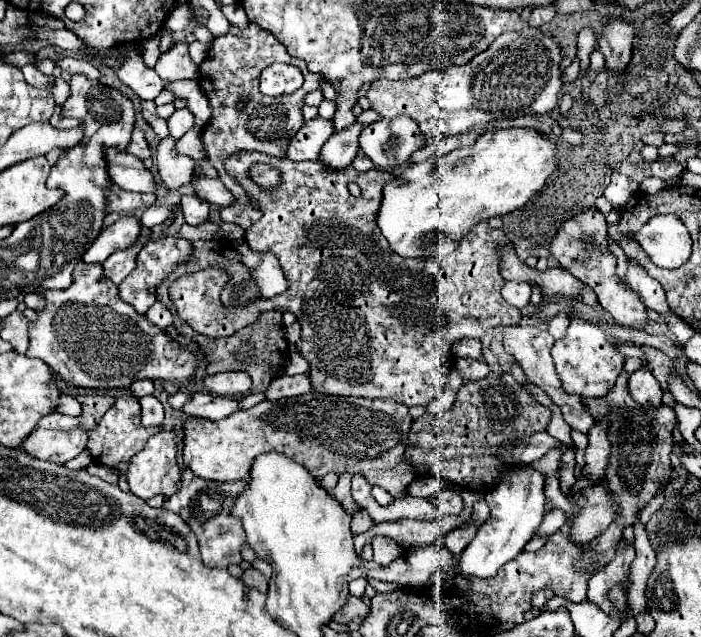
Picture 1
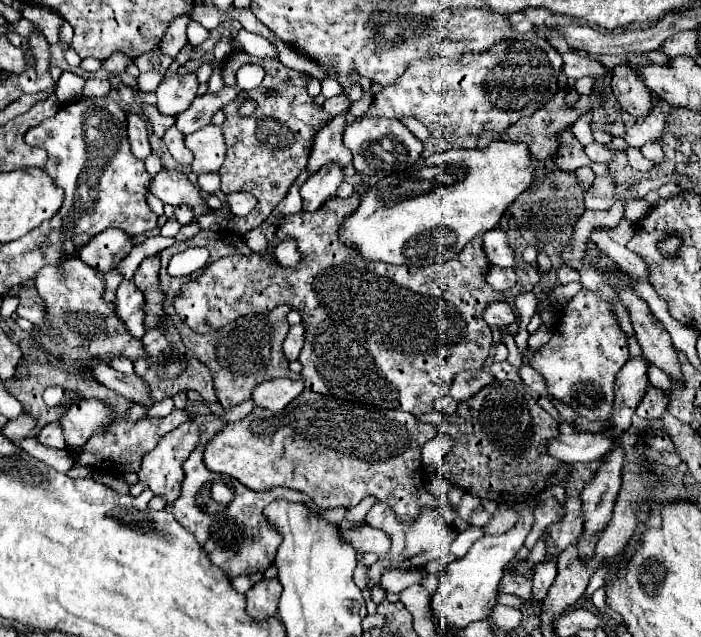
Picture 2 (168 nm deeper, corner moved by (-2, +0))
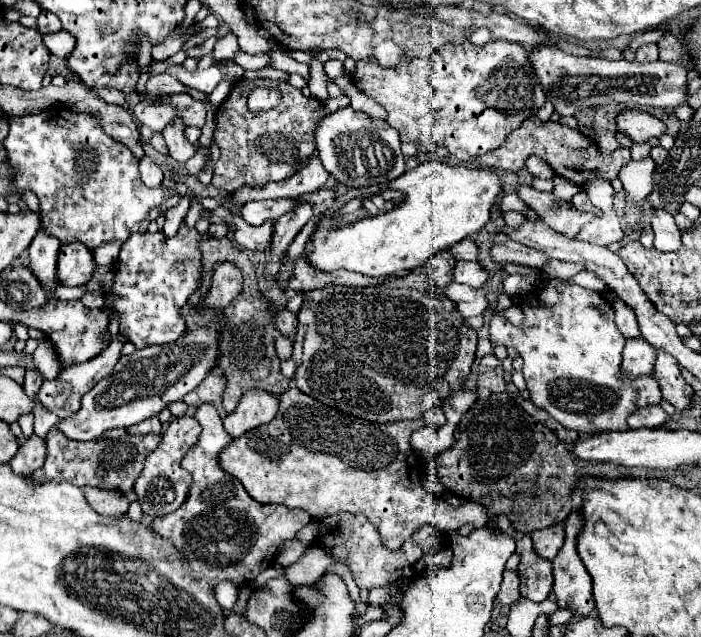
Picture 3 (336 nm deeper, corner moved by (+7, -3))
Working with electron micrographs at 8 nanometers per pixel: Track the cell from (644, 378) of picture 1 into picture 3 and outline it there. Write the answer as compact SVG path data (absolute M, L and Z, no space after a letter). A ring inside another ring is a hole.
M661 406L651 408L639 408L635 416L629 416L629 428L659 428L667 422L667 414Z

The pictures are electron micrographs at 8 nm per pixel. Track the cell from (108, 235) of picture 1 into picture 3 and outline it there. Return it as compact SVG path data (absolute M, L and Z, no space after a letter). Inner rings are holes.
M63 244L57 258L57 282L63 286L83 286L91 280L95 260L85 244Z

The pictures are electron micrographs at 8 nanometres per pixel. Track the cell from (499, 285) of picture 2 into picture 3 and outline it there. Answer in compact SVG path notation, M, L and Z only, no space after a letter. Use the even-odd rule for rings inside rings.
M455 262L453 266L453 280L473 286L473 288L481 288L487 282L489 274L477 264L477 262Z

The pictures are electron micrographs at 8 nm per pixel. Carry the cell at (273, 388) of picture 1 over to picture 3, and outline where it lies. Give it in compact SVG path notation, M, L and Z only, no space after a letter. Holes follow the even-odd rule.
M247 392L247 396L239 402L239 408L223 420L225 430L231 438L239 438L253 428L271 422L279 408L277 400L279 398L269 392Z

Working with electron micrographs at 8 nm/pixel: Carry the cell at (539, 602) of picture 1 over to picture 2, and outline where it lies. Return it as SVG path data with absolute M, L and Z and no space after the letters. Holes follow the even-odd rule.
M542 561L534 567L534 577L532 577L532 595L542 601L548 595L548 589L552 581L556 579L556 561Z

